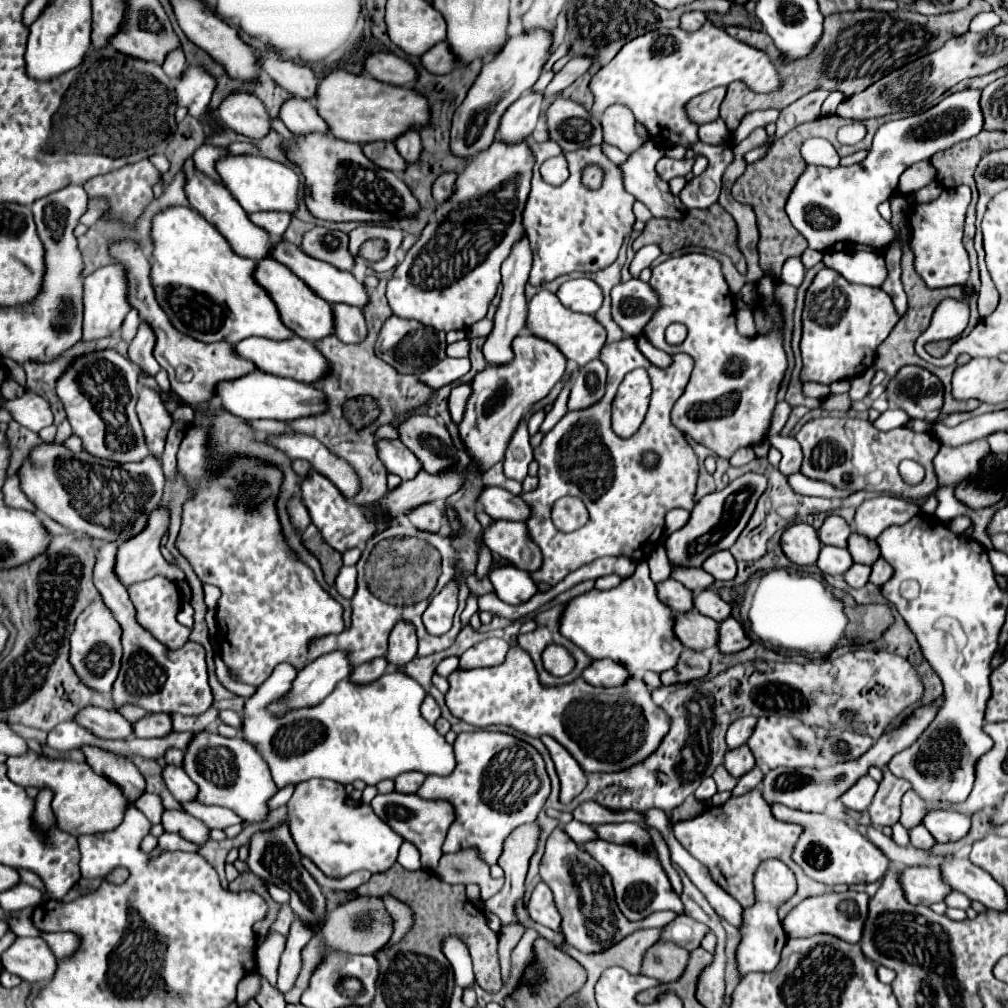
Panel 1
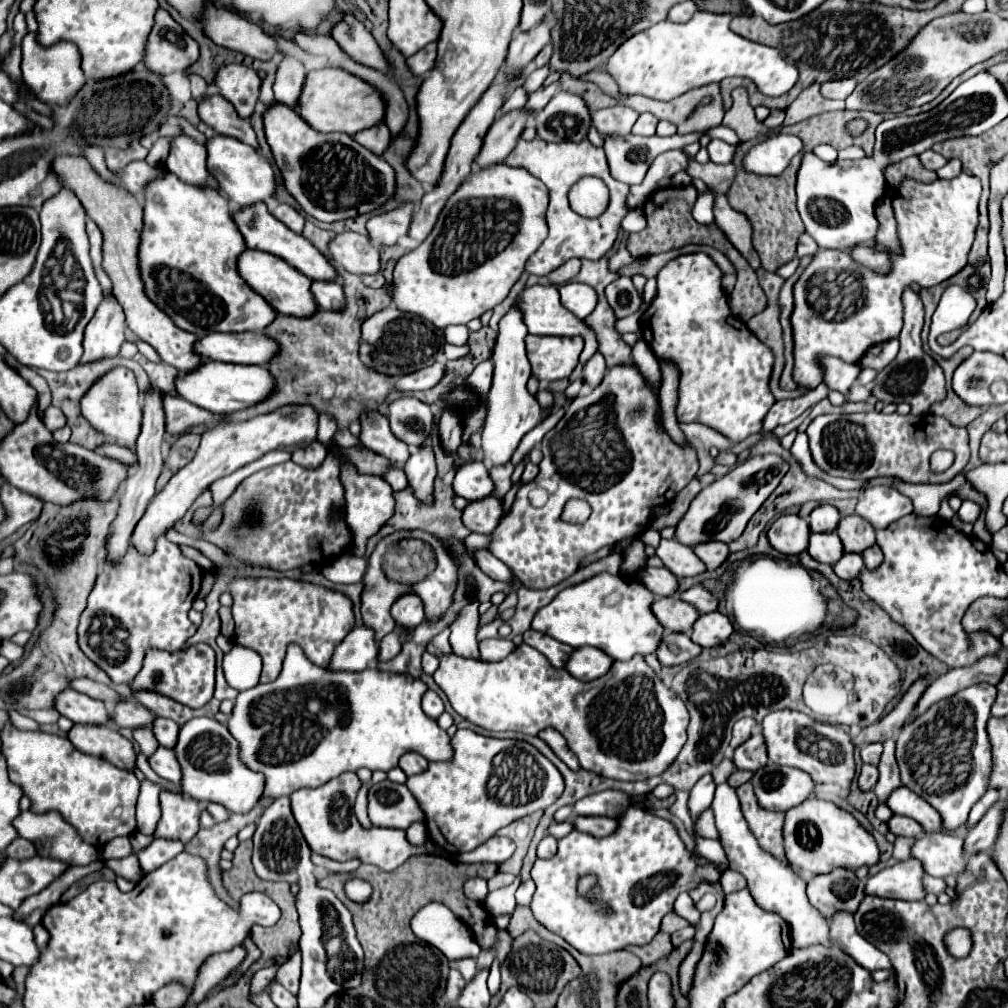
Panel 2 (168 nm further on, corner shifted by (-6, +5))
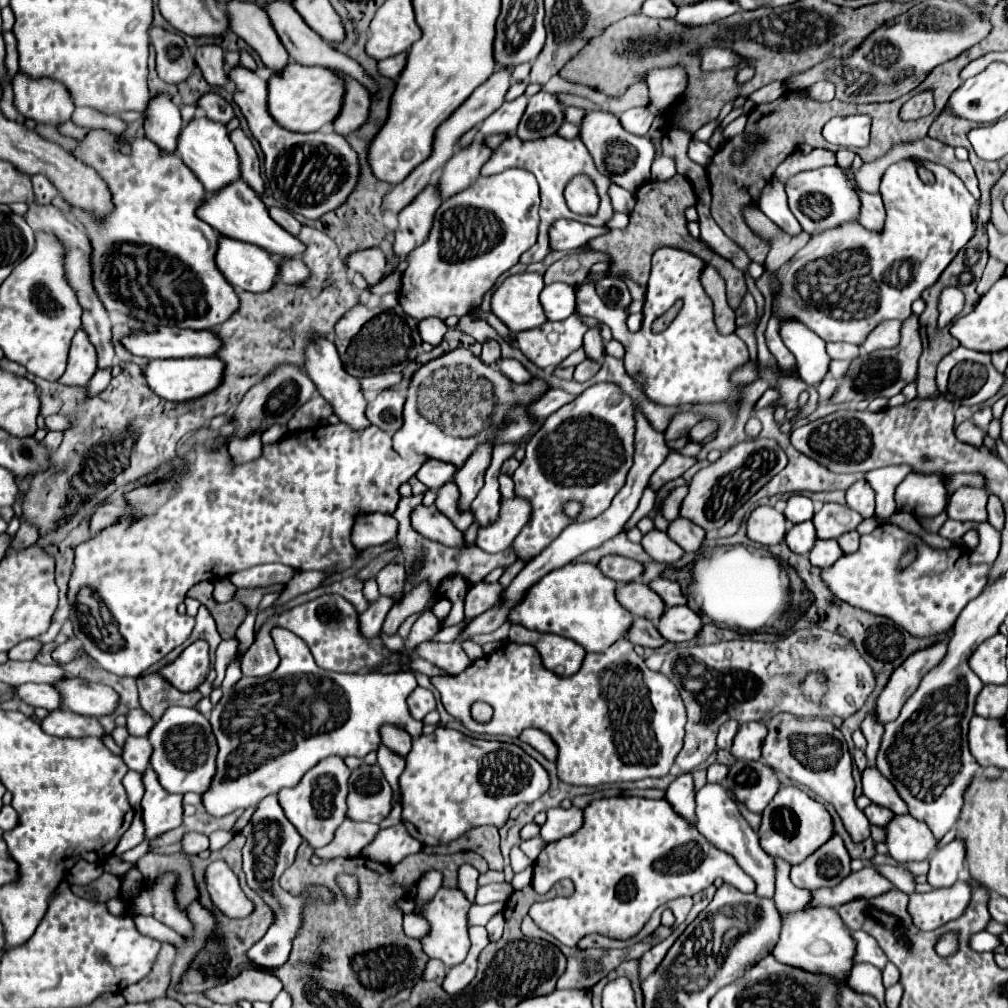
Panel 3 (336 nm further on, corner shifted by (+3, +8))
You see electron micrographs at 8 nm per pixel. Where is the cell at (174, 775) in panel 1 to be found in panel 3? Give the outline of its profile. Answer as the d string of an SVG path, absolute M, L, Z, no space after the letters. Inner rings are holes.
M129 736L123 748L123 762L129 766L129 770L135 772L145 772L149 768L151 760L151 744L147 738L135 738Z

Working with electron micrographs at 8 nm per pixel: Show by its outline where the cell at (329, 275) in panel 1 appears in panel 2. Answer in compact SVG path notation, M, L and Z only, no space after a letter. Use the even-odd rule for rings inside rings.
M264 201L252 203L250 207L244 207L240 211L236 211L232 215L238 231L244 237L244 243L248 249L256 249L256 251L266 251L272 253L280 259L284 259L286 263L290 263L294 269L298 269L302 275L306 275L308 279L336 279L336 271L334 267L326 261L326 257L302 235L290 231L284 223L280 223L268 209Z

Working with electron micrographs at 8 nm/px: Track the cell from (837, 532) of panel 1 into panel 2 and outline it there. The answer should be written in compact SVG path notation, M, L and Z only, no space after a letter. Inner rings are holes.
M820 505L816 507L812 513L810 513L810 519L808 519L808 525L810 529L816 533L820 531L834 531L836 529L836 523L840 521L840 513L836 507L832 505Z

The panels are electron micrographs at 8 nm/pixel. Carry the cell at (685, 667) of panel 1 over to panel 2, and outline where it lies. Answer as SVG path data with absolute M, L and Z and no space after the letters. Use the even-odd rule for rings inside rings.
M666 633L658 645L656 657L664 667L686 663L688 659L694 659L702 649L688 639L684 633Z

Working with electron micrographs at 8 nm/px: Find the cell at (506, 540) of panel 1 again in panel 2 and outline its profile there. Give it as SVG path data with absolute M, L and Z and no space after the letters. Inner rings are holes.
M488 495L470 501L462 511L462 523L474 533L492 533L502 517L502 505L498 497Z

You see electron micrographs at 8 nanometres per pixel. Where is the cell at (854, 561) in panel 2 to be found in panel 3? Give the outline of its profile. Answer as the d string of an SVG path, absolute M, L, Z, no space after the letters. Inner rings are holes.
M817 540L815 548L811 550L811 564L817 568L829 568L843 556L843 550L839 548L837 540Z

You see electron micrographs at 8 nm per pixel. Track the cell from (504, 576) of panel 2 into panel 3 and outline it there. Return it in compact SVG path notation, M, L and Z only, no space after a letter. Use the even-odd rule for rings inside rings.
M417 506L411 514L411 522L413 522L413 528L429 540L435 540L449 548L459 548L459 550L469 548L463 532L457 530L451 524L451 520L443 516L435 506Z

